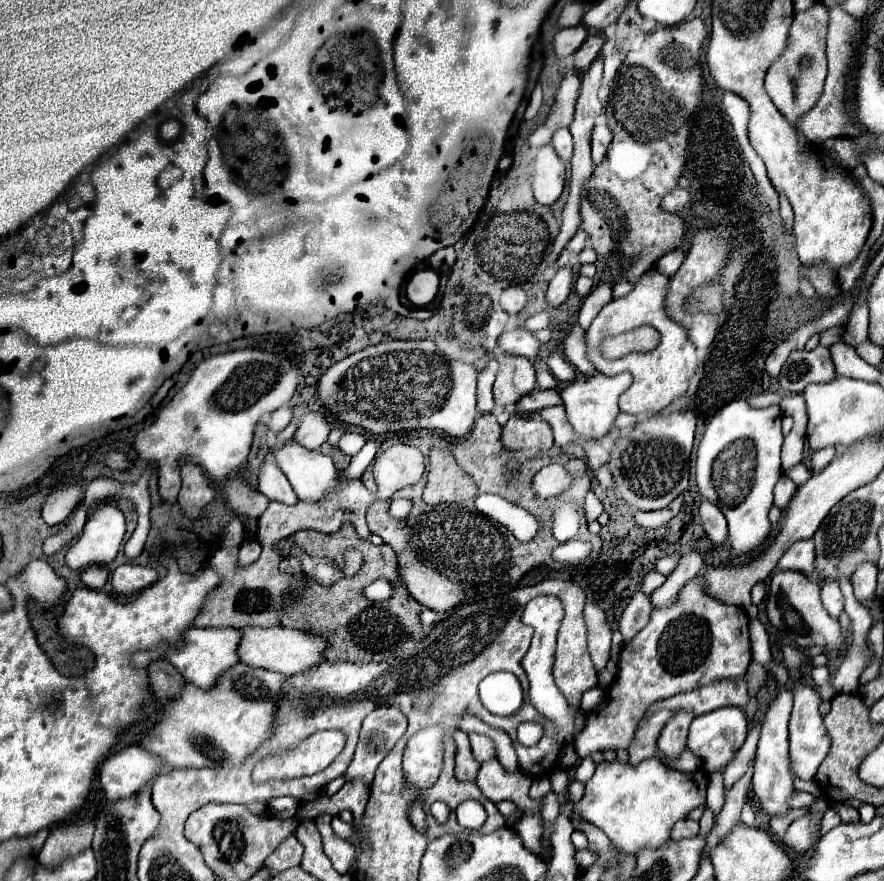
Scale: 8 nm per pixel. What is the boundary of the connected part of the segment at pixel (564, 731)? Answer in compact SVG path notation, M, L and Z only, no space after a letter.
M537 596L533 598L527 606L525 612L521 614L521 622L527 626L535 628L531 646L527 650L527 654L521 658L521 666L527 672L527 678L531 682L531 704L537 706L539 712L545 714L545 718L553 720L557 724L557 740L560 745L566 745L573 740L573 718L575 712L571 706L567 706L565 696L559 692L559 688L553 682L553 662L555 662L555 638L557 638L557 630L561 626L563 620L563 606L559 602L559 598L553 596Z

